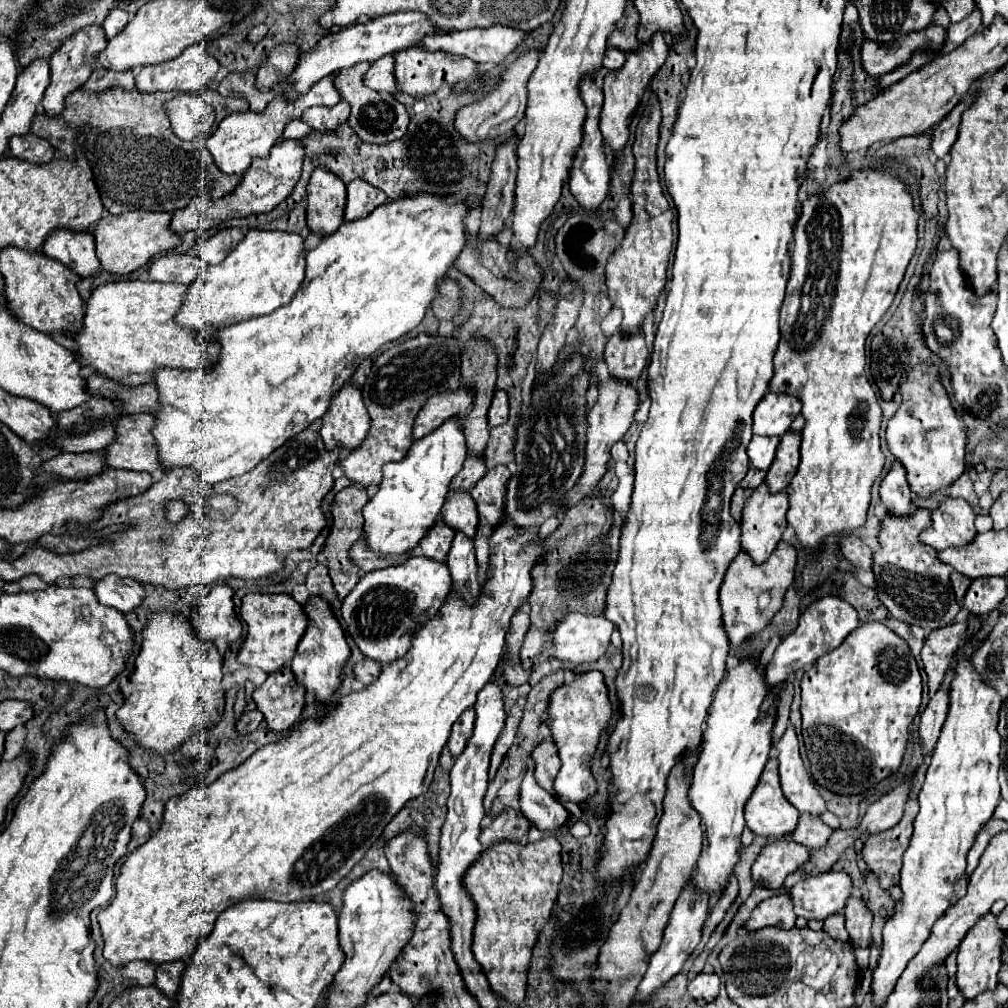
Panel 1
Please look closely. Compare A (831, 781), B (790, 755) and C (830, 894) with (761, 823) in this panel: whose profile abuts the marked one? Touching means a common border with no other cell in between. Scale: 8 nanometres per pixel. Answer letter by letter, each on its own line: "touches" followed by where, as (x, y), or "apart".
A: apart
B: touches (782, 789)
C: apart

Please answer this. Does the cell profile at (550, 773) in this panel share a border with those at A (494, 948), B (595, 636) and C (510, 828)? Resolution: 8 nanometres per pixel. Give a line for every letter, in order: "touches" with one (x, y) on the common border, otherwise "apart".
A: apart
B: apart
C: apart

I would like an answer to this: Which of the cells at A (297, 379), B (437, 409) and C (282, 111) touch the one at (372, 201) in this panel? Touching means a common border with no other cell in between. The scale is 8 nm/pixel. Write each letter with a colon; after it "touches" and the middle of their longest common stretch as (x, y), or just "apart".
A: touches (366, 215)
B: apart
C: apart

